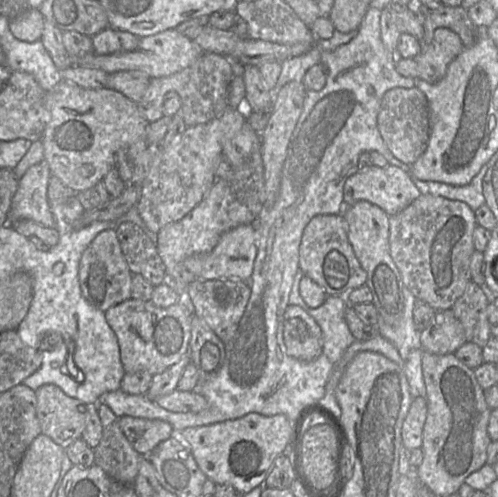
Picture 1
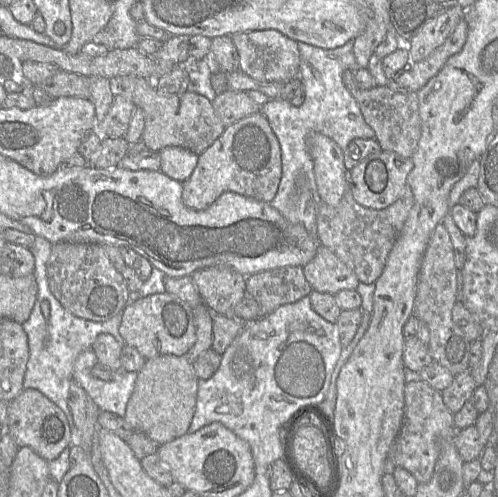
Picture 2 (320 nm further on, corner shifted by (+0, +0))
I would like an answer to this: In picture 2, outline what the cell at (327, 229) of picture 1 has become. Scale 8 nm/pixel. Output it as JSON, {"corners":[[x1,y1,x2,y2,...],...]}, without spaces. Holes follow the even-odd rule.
{"corners":[[321,244,314,258,302,268,312,289,321,293,335,295,344,289,356,289,360,283,356,274]]}

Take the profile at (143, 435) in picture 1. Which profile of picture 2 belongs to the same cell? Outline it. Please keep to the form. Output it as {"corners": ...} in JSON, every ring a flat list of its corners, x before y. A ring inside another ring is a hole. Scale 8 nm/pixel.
{"corners":[[160,355,146,359,127,403,125,421,135,431,145,434,158,445,185,435,196,408,198,381,193,361,186,355]]}

